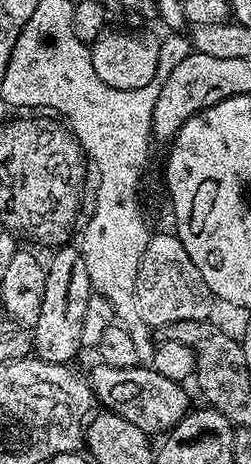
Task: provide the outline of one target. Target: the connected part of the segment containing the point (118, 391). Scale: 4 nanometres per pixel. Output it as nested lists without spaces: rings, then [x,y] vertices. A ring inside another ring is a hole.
[[[97,362],[95,366],[92,375],[90,374],[90,382],[99,406],[105,412],[112,412],[131,424],[138,425],[148,436],[163,436],[174,425],[178,425],[182,417],[188,415],[190,404],[187,389],[176,383],[177,380],[173,377],[162,377],[162,373],[158,373],[151,365],[114,369],[114,365]]]

